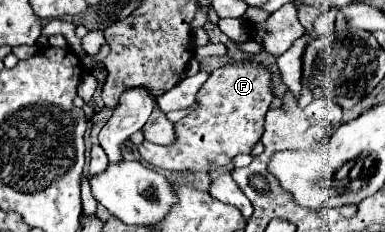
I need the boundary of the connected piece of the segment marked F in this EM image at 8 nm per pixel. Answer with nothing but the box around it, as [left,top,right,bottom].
[139,63,273,171]

